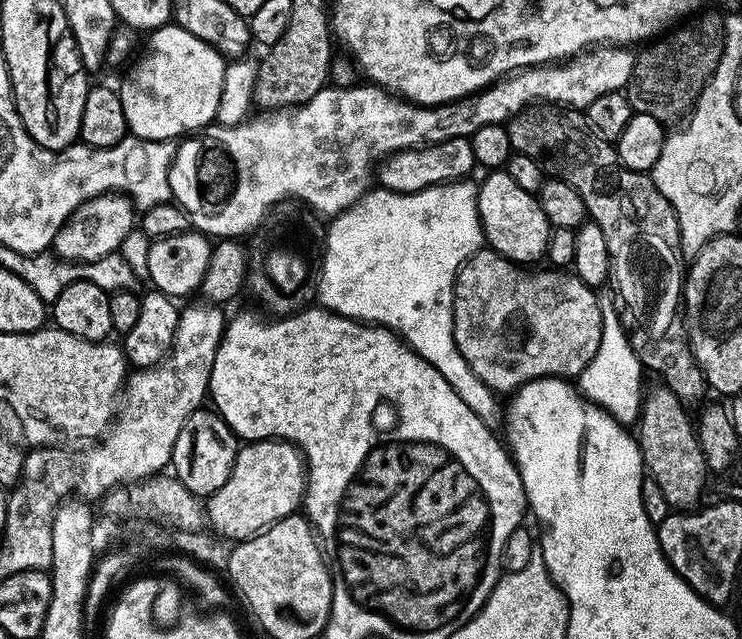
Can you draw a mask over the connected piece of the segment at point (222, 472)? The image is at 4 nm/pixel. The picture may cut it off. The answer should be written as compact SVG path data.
M199 410L190 414L178 433L178 442L174 442L171 471L177 480L201 498L207 498L230 478L230 470L236 461L238 437L230 430L230 426L215 410Z

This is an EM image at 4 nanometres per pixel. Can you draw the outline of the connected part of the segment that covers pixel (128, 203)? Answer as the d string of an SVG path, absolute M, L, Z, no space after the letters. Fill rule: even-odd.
M107 192L105 196L96 196L86 201L58 230L51 251L62 261L73 264L88 264L104 258L111 252L119 252L126 234L137 227L138 212L131 200L119 192Z

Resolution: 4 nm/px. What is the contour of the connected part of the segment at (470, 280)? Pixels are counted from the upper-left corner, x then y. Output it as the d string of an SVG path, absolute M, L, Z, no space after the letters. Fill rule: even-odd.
M481 246L479 250L467 260L458 271L456 271L456 281L452 287L452 329L454 330L454 342L458 346L458 350L462 354L462 358L466 358L466 362L470 366L473 377L477 381L480 380L488 388L493 388L496 392L505 392L505 394L511 394L520 388L523 384L530 383L531 380L540 380L543 376L558 376L561 378L576 378L579 377L580 371L587 365L592 358L594 358L595 352L598 350L598 344L602 339L602 314L599 312L599 302L597 300L597 293L590 287L586 286L583 282L576 277L571 271L568 270L547 270L548 272L532 272L536 270L529 270L527 267L515 264L512 260L507 260L502 254L498 254L492 248L487 246Z

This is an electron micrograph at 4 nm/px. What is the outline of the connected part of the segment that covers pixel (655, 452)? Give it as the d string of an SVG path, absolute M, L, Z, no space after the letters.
M658 386L649 396L647 393L640 405L640 456L644 459L647 475L658 482L658 490L666 494L666 502L672 510L695 509L701 503L699 500L704 492L704 483L710 479L696 425L693 417L688 417L686 409L686 404L665 386Z

